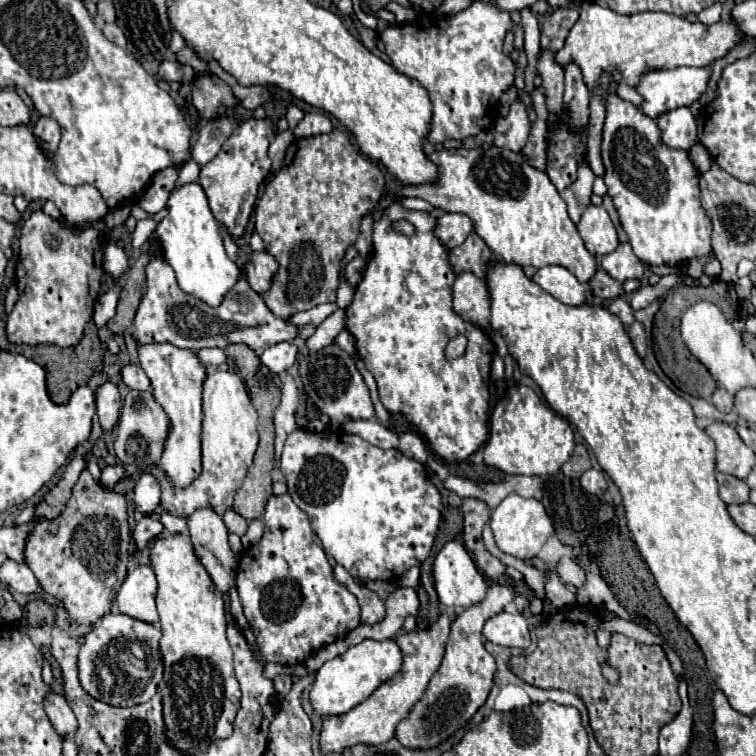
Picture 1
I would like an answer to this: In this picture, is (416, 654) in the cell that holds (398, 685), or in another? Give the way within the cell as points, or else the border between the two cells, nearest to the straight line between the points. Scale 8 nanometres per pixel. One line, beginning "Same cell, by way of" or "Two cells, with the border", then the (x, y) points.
Same cell, by way of (413, 671)

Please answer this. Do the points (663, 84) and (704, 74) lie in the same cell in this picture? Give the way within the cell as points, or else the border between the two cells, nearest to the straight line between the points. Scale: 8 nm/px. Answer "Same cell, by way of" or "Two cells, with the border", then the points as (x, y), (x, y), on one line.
Same cell, by way of (670, 83)

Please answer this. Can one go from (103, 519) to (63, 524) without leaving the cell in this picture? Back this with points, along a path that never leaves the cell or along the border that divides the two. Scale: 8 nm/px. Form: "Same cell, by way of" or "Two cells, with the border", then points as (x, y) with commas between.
Same cell, by way of (82, 519)

